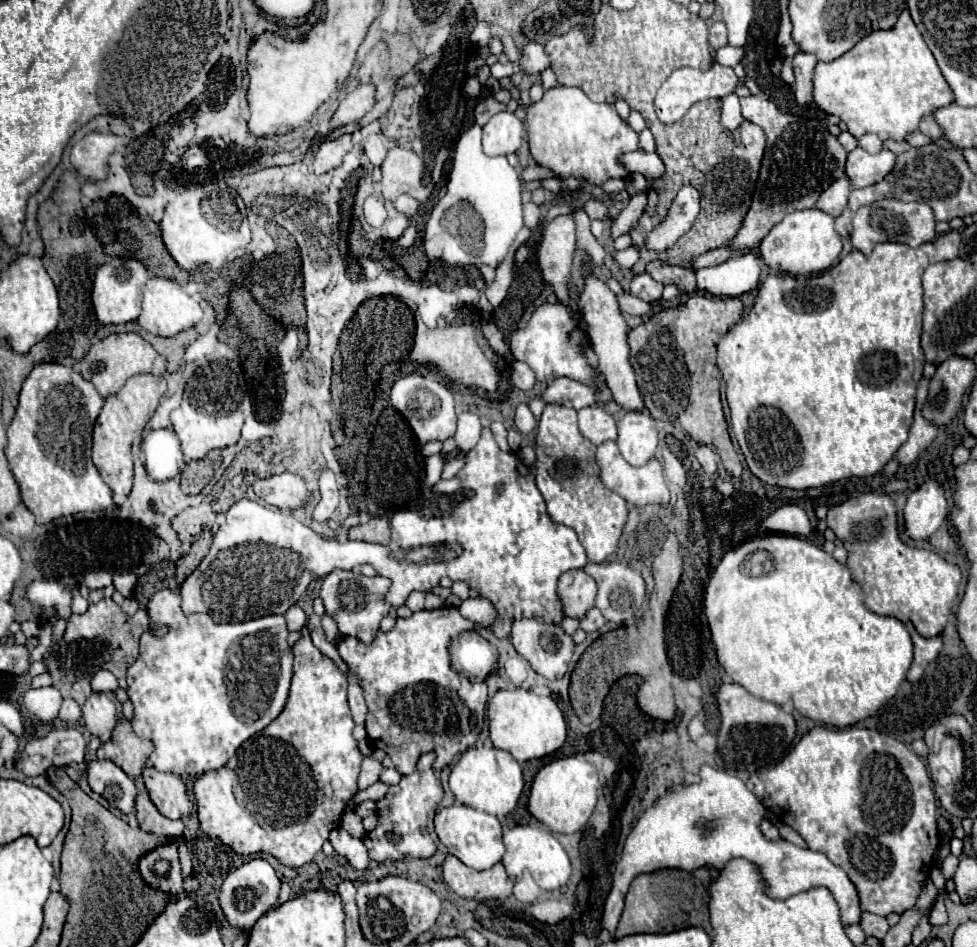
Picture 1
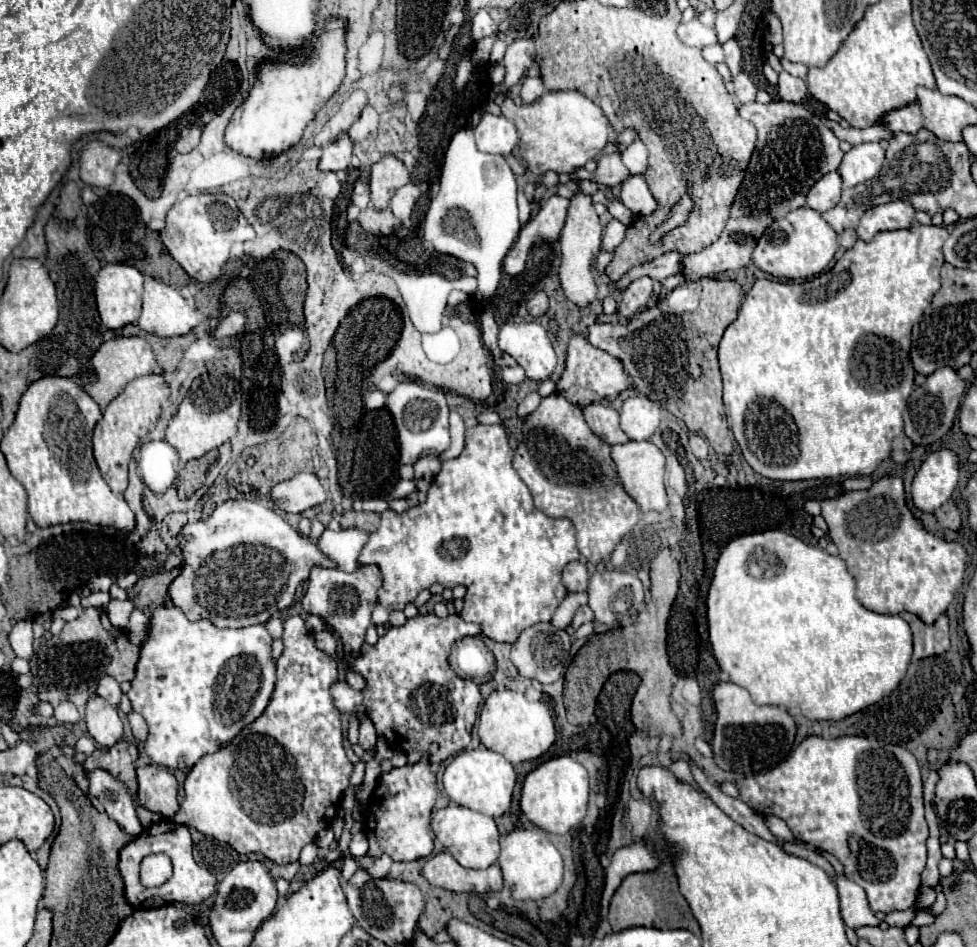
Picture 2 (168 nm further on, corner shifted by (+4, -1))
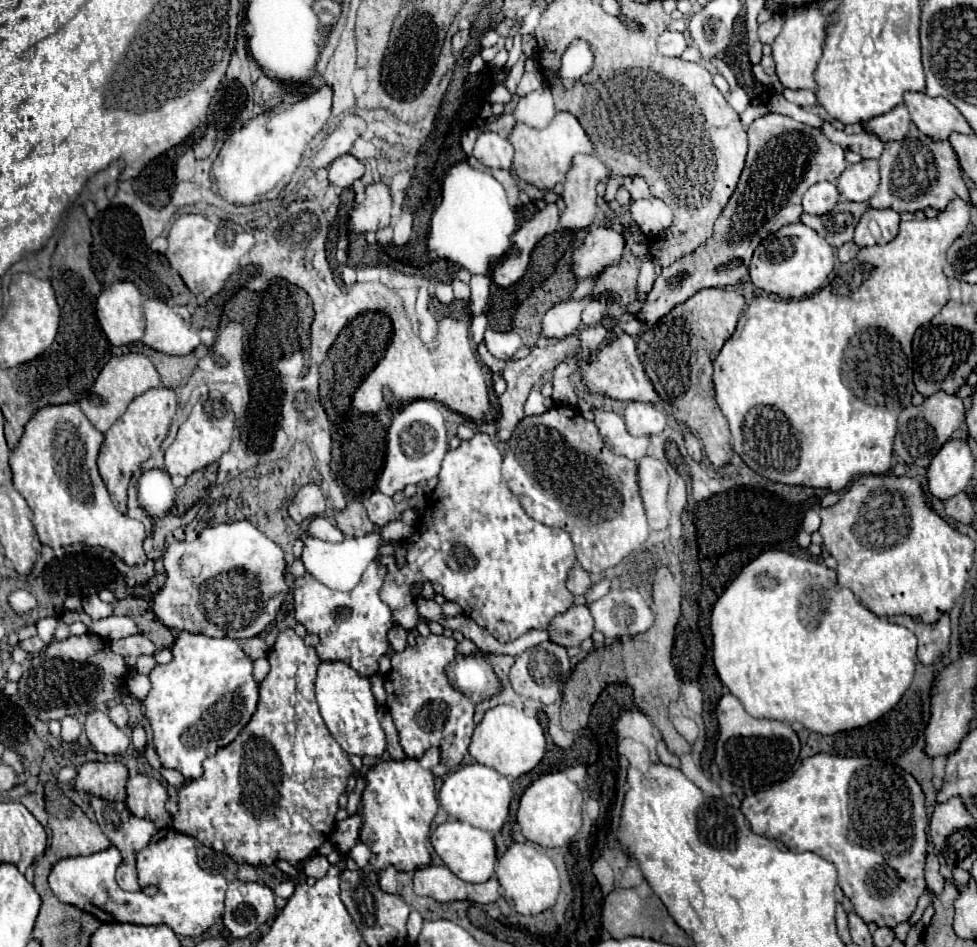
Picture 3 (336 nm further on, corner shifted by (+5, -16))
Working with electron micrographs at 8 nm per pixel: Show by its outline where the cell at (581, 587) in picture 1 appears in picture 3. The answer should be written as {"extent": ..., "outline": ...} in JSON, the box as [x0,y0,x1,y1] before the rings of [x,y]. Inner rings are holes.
{"extent":[567,564,591,596],"outline":[[[575,564],[575,566],[569,570],[569,576],[567,576],[567,588],[569,588],[569,592],[575,594],[575,596],[583,596],[583,594],[591,588],[589,572],[585,572],[579,564]]]}

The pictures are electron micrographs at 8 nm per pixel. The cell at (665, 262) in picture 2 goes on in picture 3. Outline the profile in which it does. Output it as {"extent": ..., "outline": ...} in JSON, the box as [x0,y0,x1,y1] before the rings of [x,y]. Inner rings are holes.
{"extent":[581,302,607,326],"outline":[[[591,302],[585,306],[583,310],[583,316],[581,316],[581,324],[583,326],[595,326],[599,324],[607,314],[607,306],[601,304],[601,302]]]}

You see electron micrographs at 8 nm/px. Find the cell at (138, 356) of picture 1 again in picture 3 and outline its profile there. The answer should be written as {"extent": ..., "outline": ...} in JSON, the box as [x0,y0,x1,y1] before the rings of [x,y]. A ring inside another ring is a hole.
{"extent":[81,354,161,434],"outline":[[[143,354],[115,356],[105,364],[105,368],[101,370],[99,378],[95,380],[95,384],[91,388],[97,400],[93,400],[93,404],[81,404],[81,410],[91,420],[91,424],[99,432],[105,434],[125,414],[125,410],[133,398],[141,396],[143,392],[147,392],[151,388],[159,388],[159,386],[161,386],[161,378],[147,356],[143,356]]]}

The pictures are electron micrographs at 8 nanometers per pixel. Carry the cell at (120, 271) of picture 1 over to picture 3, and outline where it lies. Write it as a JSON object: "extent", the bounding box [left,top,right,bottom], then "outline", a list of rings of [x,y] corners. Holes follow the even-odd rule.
{"extent":[97,282,145,346],"outline":[[[115,282],[97,298],[97,318],[113,346],[141,340],[145,332],[143,296],[131,282]]]}

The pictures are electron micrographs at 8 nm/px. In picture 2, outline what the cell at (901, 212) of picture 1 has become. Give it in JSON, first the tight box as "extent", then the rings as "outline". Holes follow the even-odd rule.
{"extent":[856,201,916,241],"outline":[[[890,201],[884,205],[876,205],[868,209],[856,227],[858,239],[872,241],[872,237],[880,231],[896,231],[896,229],[910,229],[916,221],[916,211],[906,201]]]}

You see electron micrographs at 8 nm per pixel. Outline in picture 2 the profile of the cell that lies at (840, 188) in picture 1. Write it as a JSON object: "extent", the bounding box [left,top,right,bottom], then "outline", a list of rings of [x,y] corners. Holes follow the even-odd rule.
{"extent":[808,173,842,213],"outline":[[[828,173],[814,183],[808,193],[808,207],[816,209],[818,213],[834,209],[838,205],[842,193],[842,177],[838,173]]]}

